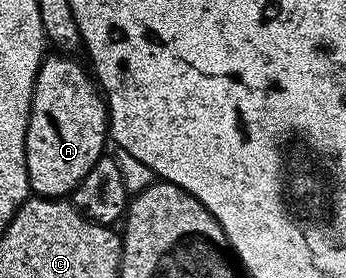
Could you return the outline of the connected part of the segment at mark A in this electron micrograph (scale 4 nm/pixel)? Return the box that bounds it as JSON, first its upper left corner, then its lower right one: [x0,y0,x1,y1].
[24,54,108,197]

